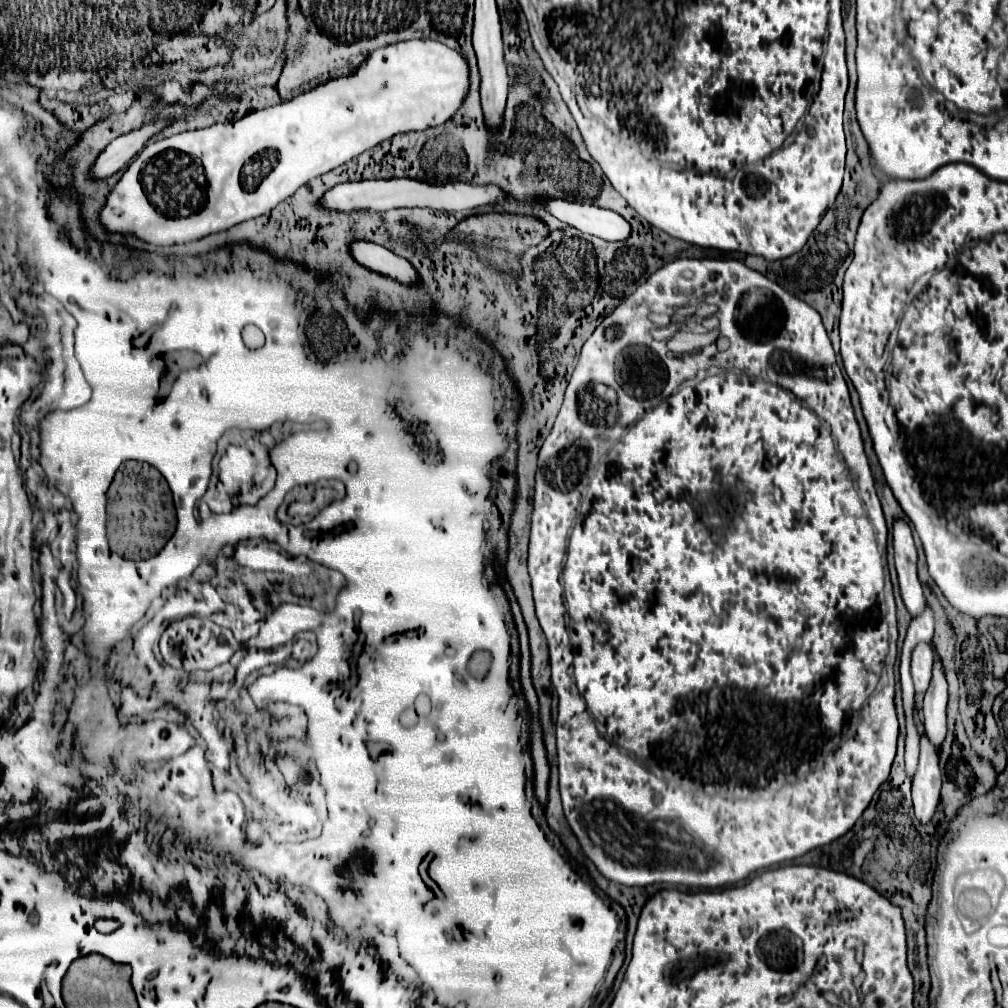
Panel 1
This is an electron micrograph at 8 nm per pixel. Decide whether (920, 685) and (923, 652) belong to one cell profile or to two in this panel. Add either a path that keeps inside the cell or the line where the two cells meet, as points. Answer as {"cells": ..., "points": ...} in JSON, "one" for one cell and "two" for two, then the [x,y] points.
{"cells":"one","points":[[925,669]]}

